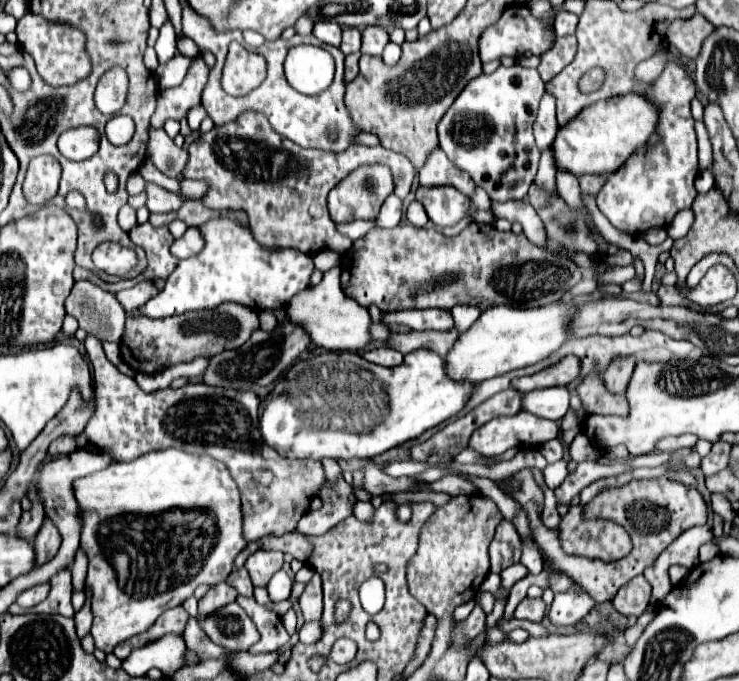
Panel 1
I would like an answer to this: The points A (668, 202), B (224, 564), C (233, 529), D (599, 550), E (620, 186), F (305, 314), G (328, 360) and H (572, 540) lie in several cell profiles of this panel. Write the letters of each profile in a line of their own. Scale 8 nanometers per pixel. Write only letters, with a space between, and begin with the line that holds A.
A E
B C
D H
F
G

